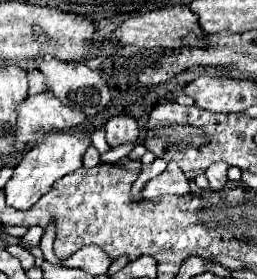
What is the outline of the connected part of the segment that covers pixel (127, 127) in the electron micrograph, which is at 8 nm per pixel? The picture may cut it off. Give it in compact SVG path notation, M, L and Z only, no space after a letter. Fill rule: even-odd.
M120 114L120 116L114 116L112 120L108 120L104 130L106 130L106 142L112 148L122 146L122 144L132 144L138 140L138 126L136 126L134 118L126 116L126 114Z

